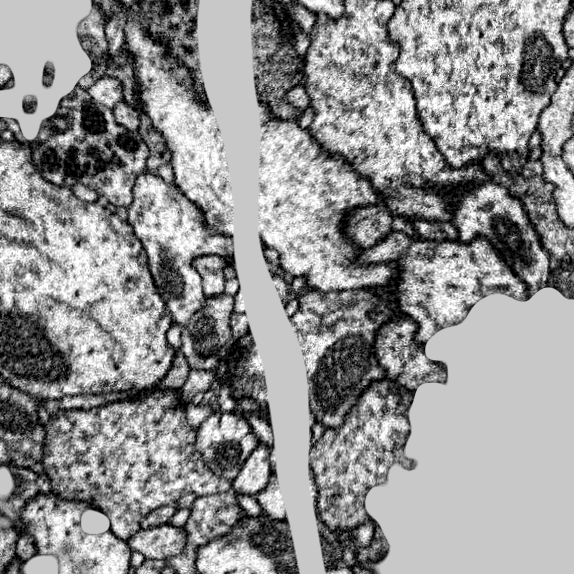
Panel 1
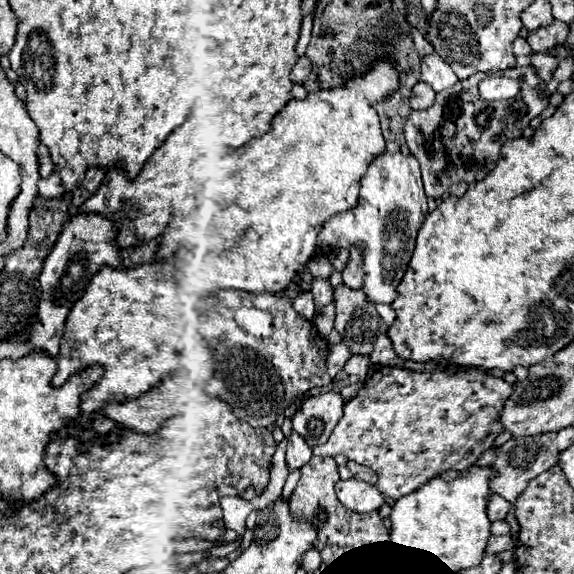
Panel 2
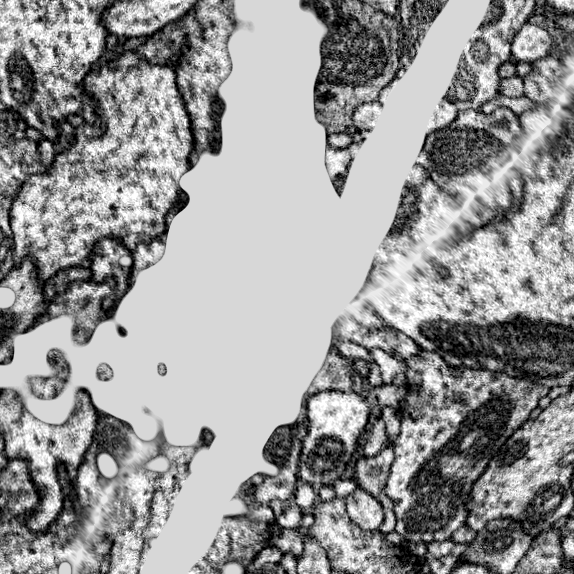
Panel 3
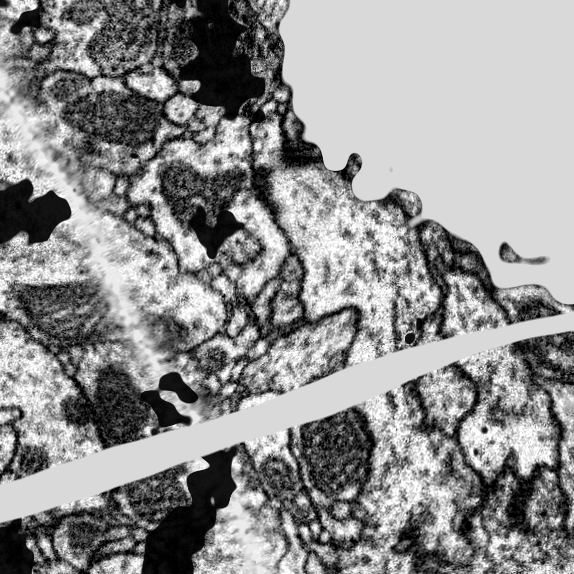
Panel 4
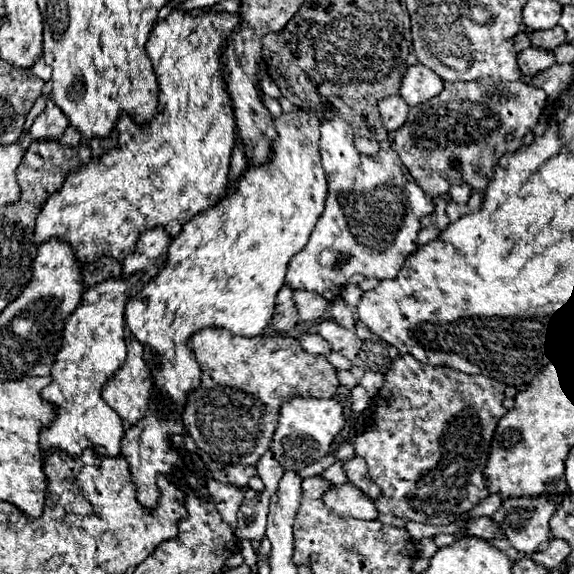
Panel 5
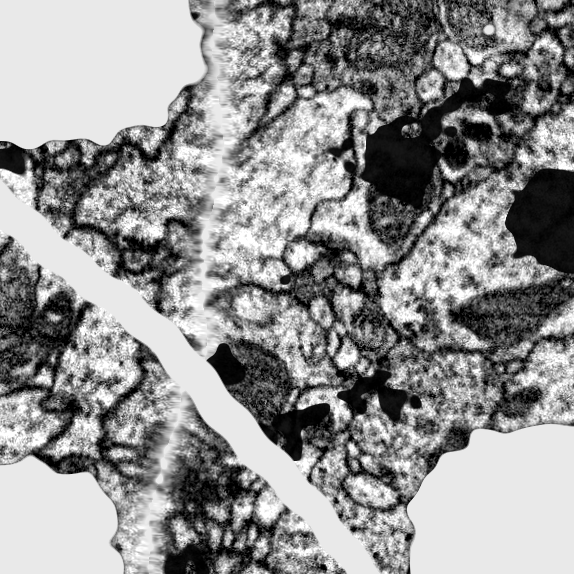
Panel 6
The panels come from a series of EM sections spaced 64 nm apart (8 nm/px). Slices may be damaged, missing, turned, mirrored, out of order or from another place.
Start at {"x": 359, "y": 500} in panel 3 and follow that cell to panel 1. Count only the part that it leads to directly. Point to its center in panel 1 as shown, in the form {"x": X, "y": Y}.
{"x": 159, "y": 543}

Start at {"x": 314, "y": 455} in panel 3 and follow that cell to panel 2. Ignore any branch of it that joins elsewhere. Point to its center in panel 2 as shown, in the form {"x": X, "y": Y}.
{"x": 317, "y": 418}

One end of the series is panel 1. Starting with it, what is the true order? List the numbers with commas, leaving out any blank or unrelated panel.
1, 2, 6, 5, 4, 3

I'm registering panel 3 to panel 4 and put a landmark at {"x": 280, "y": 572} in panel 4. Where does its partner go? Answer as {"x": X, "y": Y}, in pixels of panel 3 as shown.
{"x": 325, "y": 558}

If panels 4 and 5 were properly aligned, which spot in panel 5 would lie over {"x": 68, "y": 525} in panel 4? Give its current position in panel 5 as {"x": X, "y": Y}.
{"x": 525, "y": 517}

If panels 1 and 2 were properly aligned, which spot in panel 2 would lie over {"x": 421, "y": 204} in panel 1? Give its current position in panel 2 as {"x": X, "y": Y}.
{"x": 163, "y": 214}

